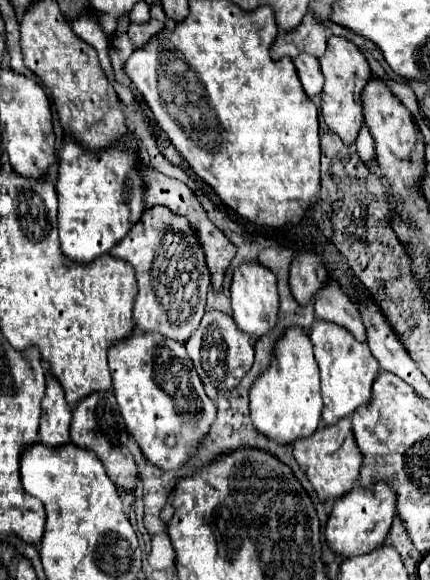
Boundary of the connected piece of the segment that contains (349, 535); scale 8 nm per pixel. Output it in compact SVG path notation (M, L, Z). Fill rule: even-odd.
M374 483L372 487L356 485L350 493L336 499L334 503L334 509L324 531L328 547L336 555L342 555L344 559L370 553L386 541L394 517L396 517L396 493L390 487L386 487L386 483Z

